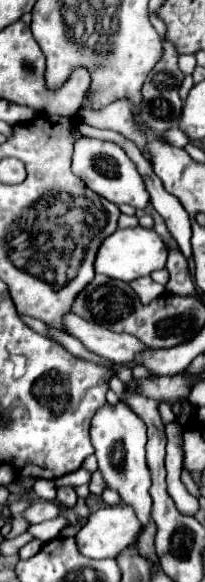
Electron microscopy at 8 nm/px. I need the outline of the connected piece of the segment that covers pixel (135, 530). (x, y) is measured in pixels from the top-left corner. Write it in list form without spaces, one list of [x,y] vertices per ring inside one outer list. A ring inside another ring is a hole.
[[[105,506],[89,514],[87,522],[75,534],[77,548],[83,556],[103,560],[115,558],[139,536],[139,520],[127,506]]]

